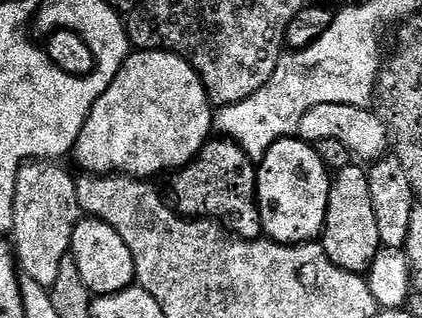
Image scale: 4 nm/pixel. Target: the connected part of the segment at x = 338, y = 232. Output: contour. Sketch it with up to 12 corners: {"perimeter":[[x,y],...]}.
{"perimeter":[[334,173],[321,243],[341,270],[379,253],[368,173]]}

